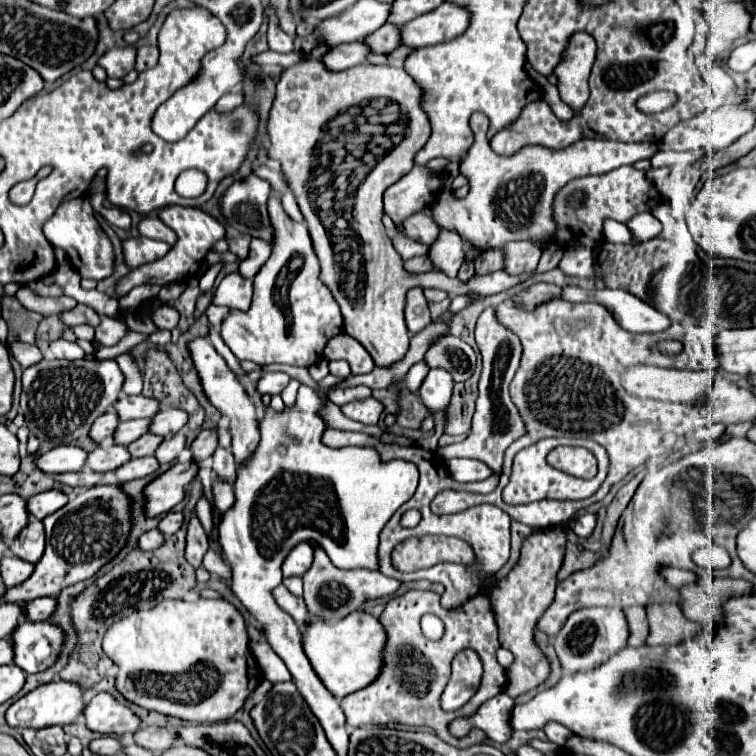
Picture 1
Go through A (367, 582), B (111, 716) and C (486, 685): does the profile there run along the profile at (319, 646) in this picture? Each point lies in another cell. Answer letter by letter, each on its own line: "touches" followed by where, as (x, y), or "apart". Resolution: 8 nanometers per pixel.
A: touches (336, 619)
B: apart
C: touches (381, 662)

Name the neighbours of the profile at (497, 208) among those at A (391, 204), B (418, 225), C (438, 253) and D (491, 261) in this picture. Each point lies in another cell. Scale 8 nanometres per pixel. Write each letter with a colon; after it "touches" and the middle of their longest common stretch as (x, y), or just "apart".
A: touches (435, 199)
B: touches (434, 219)
C: touches (455, 231)
D: touches (490, 249)

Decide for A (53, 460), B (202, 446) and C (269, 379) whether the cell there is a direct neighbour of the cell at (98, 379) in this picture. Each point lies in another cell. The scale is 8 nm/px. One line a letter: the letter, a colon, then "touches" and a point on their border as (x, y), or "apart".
A: touches (59, 444)
B: apart
C: apart

